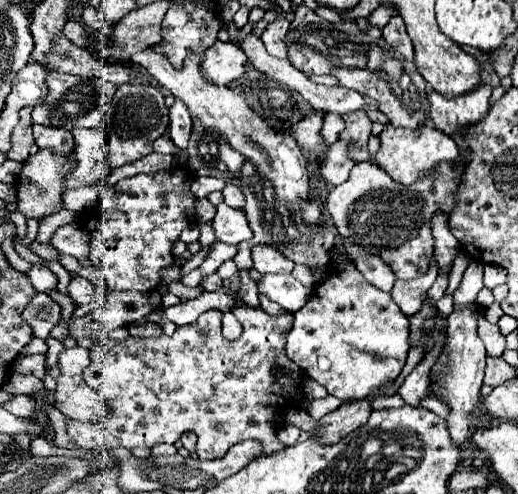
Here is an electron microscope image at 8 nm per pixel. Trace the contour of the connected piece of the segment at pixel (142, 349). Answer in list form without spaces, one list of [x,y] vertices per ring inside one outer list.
[[[238,305],[238,307],[232,307],[232,313],[236,315],[236,319],[242,323],[244,331],[242,331],[242,337],[236,339],[236,341],[228,341],[224,339],[224,335],[220,333],[220,311],[212,309],[212,311],[206,311],[200,315],[198,323],[194,325],[184,325],[184,327],[176,327],[176,331],[168,337],[168,335],[158,335],[158,337],[126,337],[122,341],[118,339],[100,339],[100,341],[94,341],[92,345],[92,353],[90,353],[90,365],[84,369],[84,381],[96,391],[100,393],[102,397],[108,399],[108,405],[110,405],[110,419],[100,423],[100,425],[84,425],[84,423],[78,423],[78,421],[68,421],[66,423],[66,433],[70,435],[70,441],[78,447],[86,447],[86,449],[114,449],[114,447],[126,447],[126,449],[132,449],[132,447],[154,447],[158,443],[176,443],[180,439],[182,433],[186,431],[194,431],[198,435],[198,457],[200,459],[220,459],[228,453],[230,447],[234,447],[236,443],[242,443],[246,439],[254,439],[262,445],[262,455],[274,455],[274,453],[280,453],[286,449],[286,445],[282,445],[276,437],[276,431],[278,427],[274,427],[274,421],[276,421],[276,413],[280,411],[280,403],[282,403],[282,385],[278,383],[278,379],[274,377],[274,369],[276,365],[286,365],[286,367],[280,367],[284,369],[296,387],[302,387],[304,383],[304,373],[298,369],[298,365],[294,365],[286,355],[284,355],[284,345],[286,345],[286,333],[294,327],[294,315],[292,313],[286,313],[286,329],[284,329],[284,319],[278,317],[278,315],[268,315],[264,309],[260,307],[246,307],[246,305]]]

